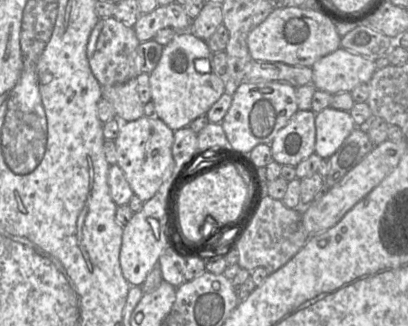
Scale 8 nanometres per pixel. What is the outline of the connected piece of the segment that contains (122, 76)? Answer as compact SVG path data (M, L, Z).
M114 17L100 18L87 43L87 58L91 71L102 87L125 83L137 77L136 52L140 44L134 28Z

